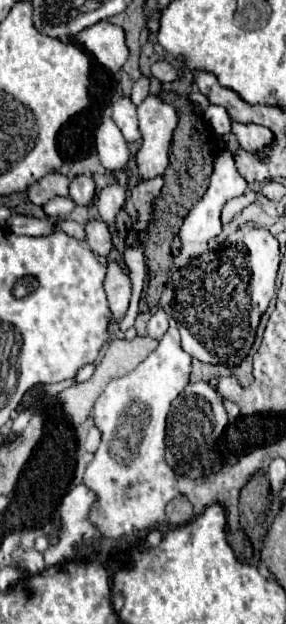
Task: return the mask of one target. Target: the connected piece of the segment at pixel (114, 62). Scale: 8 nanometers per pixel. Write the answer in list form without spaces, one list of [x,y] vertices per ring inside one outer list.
[[[97,22],[95,26],[79,32],[75,40],[79,40],[79,44],[111,74],[117,74],[129,56],[123,28],[109,22]]]

